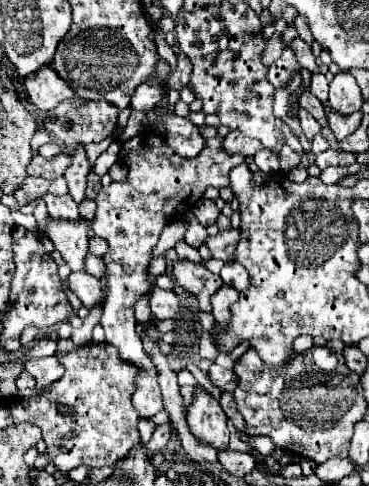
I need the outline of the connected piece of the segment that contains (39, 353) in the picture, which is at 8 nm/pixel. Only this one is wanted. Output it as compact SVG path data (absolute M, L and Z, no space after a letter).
M41 339L39 343L35 343L35 347L27 353L27 357L47 357L53 356L57 352L57 342L51 339Z

